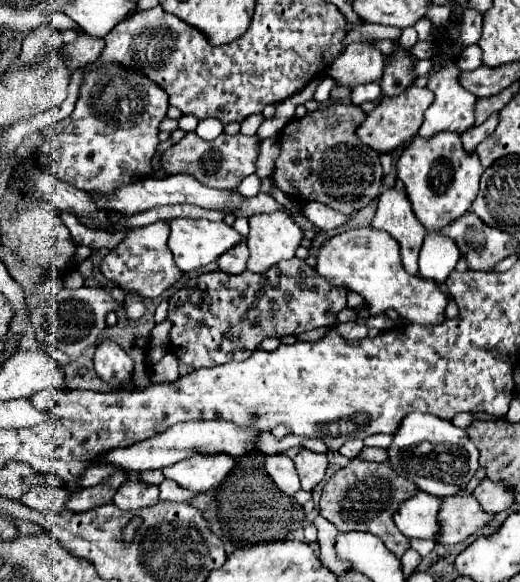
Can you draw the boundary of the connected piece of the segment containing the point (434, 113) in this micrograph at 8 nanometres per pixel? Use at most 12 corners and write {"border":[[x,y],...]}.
{"border":[[460,29],[436,43],[428,89],[436,99],[418,131],[462,133],[472,127],[478,97],[462,87],[454,63]]}

